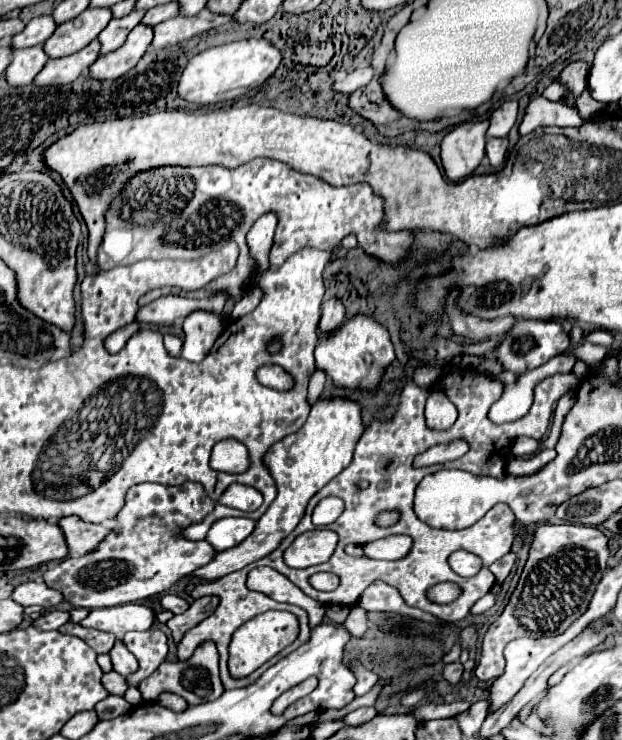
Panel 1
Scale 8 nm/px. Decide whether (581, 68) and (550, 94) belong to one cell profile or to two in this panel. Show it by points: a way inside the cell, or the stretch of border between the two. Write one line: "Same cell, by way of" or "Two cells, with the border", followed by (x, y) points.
Two cells, with the border (557, 81), (560, 84), (564, 84), (571, 94), (569, 98), (565, 98), (562, 101)

